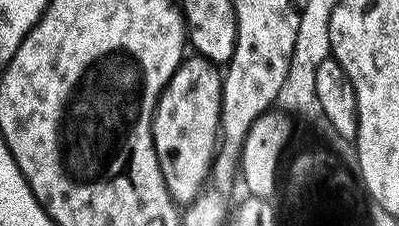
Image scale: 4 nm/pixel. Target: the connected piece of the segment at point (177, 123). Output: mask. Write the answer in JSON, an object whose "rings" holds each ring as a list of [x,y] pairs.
{"rings":[[[195,53],[192,56],[192,59],[191,56],[184,58],[167,82],[167,88],[157,101],[155,116],[151,122],[157,161],[165,177],[165,185],[171,190],[171,198],[176,201],[190,201],[195,198],[195,174],[199,167],[210,168],[219,143],[219,114],[223,96],[221,71],[202,55]]]}

